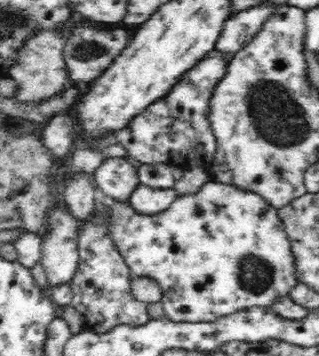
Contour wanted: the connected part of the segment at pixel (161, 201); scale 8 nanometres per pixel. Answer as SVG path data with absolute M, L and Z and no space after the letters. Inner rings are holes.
M139 182L128 196L127 204L137 215L157 215L165 211L176 198L174 189L152 189Z

